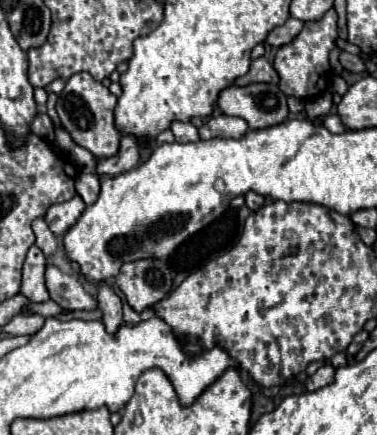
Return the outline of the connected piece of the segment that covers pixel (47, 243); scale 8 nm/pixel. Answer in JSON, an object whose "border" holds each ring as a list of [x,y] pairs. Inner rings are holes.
{"border":[[[42,217],[34,219],[32,229],[34,229],[34,235],[36,235],[36,245],[44,251],[44,255],[46,255],[46,257],[48,257],[48,255],[52,255],[52,253],[56,251],[56,247],[58,247],[58,239],[56,239],[56,235],[48,229],[46,221],[44,221]]]}

